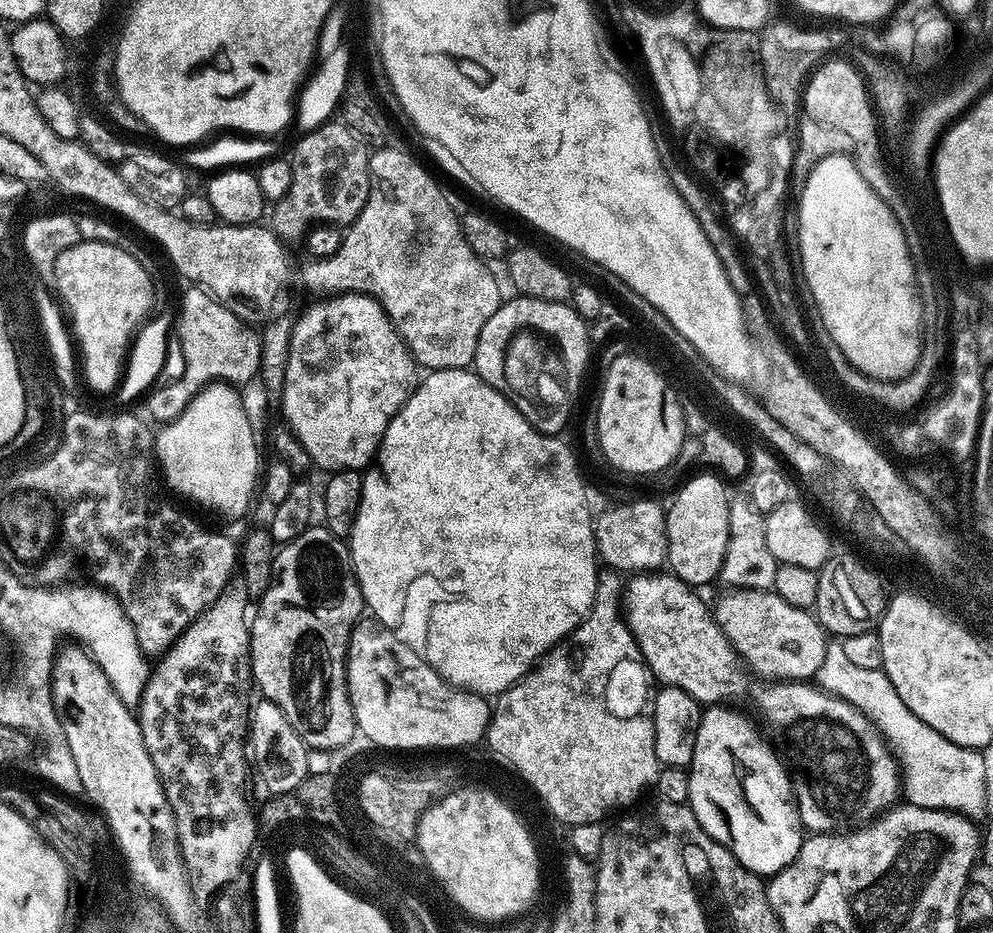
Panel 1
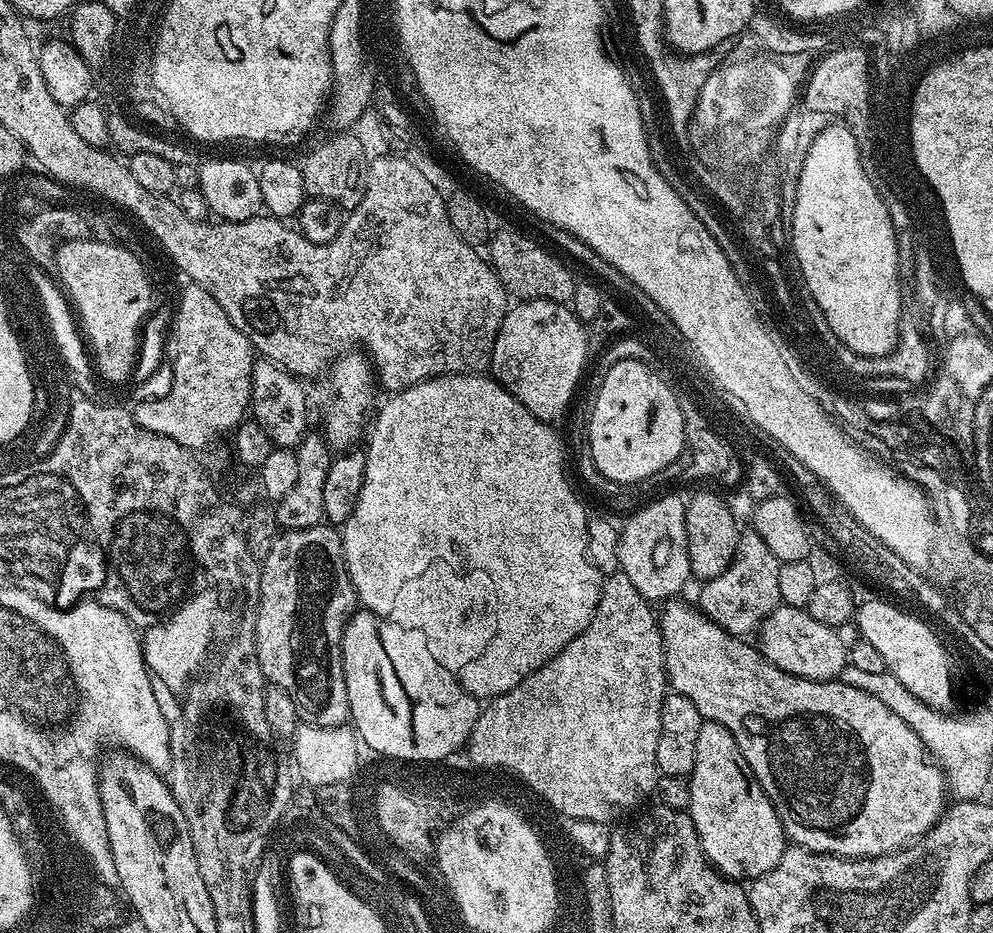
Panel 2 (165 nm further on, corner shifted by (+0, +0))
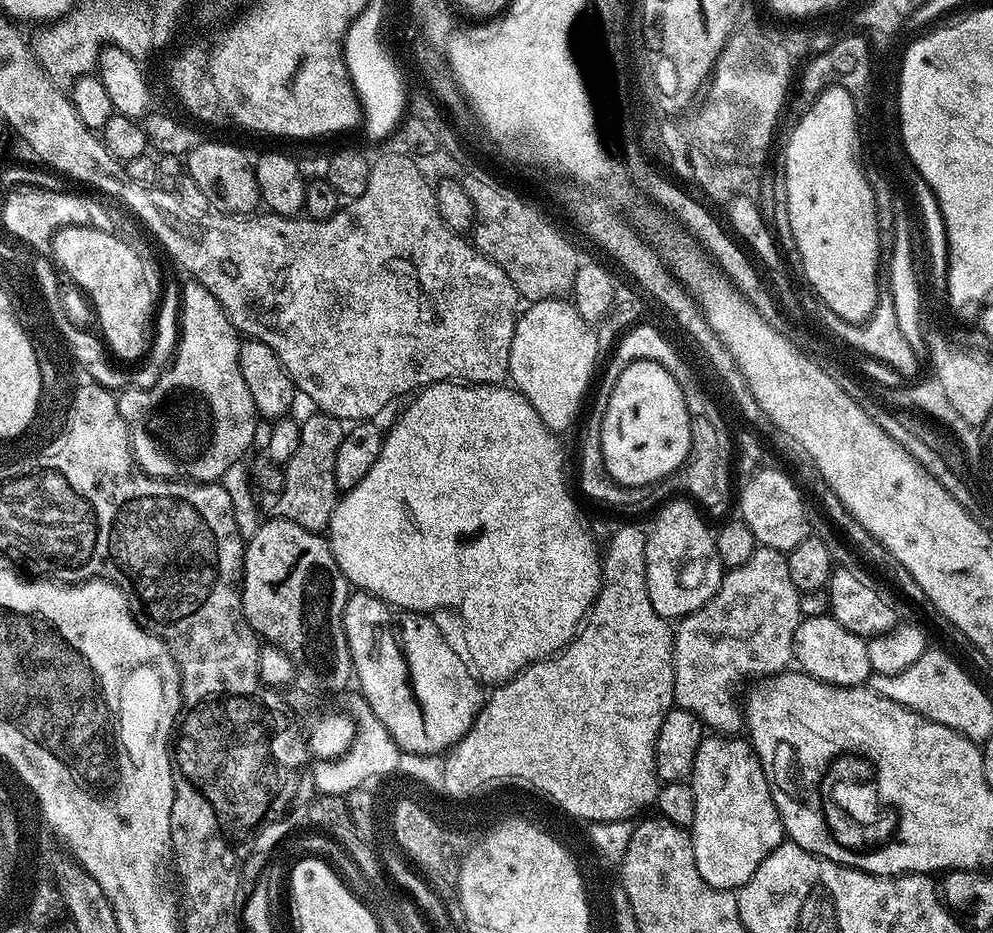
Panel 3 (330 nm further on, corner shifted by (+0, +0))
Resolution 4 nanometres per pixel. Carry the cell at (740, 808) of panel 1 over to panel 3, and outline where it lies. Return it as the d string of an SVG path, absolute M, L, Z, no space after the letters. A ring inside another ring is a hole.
M736 734L705 735L704 741L698 746L698 754L694 758L694 766L692 767L692 775L690 777L690 783L694 790L694 822L690 829L692 849L694 850L694 862L698 866L698 874L702 874L702 878L707 884L725 890L739 890L746 882L750 882L754 870L758 870L758 866L762 866L762 862L766 857L778 845L785 843L786 840L784 824L780 821L780 815L774 806L774 798L770 794L770 786L766 782L766 774L762 770L760 759L756 757L756 752L752 749L751 743L747 739L739 740L740 738Z

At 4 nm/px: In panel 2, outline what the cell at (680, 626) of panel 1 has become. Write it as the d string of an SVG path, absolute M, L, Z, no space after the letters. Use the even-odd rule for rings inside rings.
M673 598L661 607L664 609L659 609L658 612L660 633L664 643L664 671L668 673L671 691L690 698L690 702L694 702L694 706L698 706L700 715L704 717L705 721L721 724L726 726L726 730L730 730L734 742L738 742L738 750L742 750L742 758L746 758L754 778L758 778L762 790L770 798L784 827L785 837L793 845L808 848L811 852L827 852L830 856L853 858L885 856L891 852L897 852L900 848L907 848L909 844L919 840L940 821L946 811L944 799L949 799L950 796L948 785L944 783L944 771L932 759L922 738L918 738L918 734L914 734L914 730L910 730L910 726L906 726L906 722L902 722L902 718L898 718L898 714L894 714L894 710L890 710L885 704L878 702L878 698L874 698L874 694L866 694L866 690L858 690L839 679L827 682L807 680L774 666L765 656L760 655L759 647L755 643L738 636L731 636L726 630L722 630L722 626L715 624L706 613L701 612L699 607L692 605L691 608L682 601L683 599Z

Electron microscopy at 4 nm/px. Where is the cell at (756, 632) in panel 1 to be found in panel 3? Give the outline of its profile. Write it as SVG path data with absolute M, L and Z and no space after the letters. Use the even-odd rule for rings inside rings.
M830 614L801 619L794 634L792 655L799 671L808 673L824 684L841 684L844 688L860 686L873 673L870 654L866 654L865 637L847 632Z

